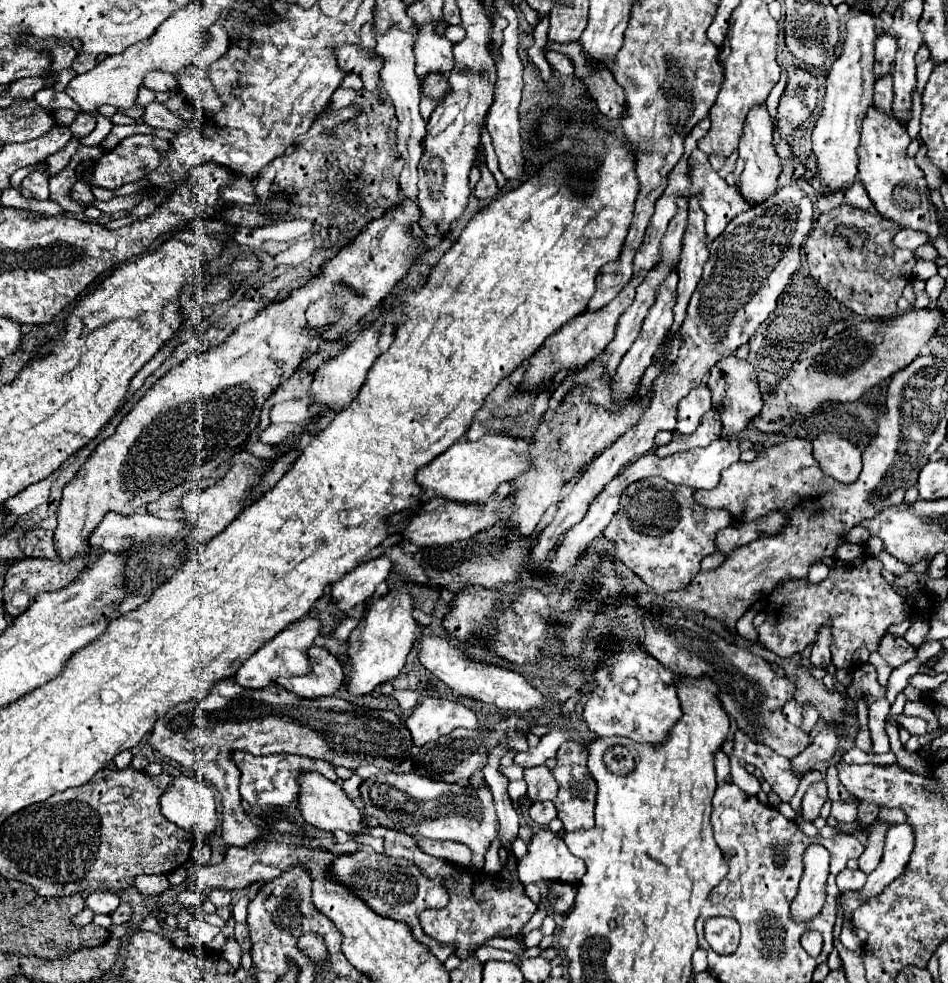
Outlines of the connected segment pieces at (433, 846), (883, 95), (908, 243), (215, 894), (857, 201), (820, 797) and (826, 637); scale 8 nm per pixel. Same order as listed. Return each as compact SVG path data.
M416 838L418 848L422 848L422 852L454 862L454 864L462 864L468 866L470 864L470 852L466 852L466 848L462 848L462 844L454 844L454 842L438 842L438 840L426 840L426 838Z
M892 74L890 76L884 76L882 80L876 82L874 86L874 106L876 108L884 108L884 110L890 110L890 102L892 102Z
M900 230L894 238L894 246L898 248L908 248L908 250L916 250L918 246L926 244L928 242L928 236L926 232L916 232L916 230Z
M212 890L208 894L208 900L218 908L218 906L230 906L232 902L232 894L230 892L222 892L222 890Z
M856 180L848 190L846 190L846 202L852 204L854 208L860 208L860 210L872 210L872 204L870 204L870 198L866 196L866 188Z
M820 780L820 782L814 782L804 798L802 798L802 818L804 820L816 820L820 816L820 808L822 804L828 800L828 794L826 794L826 782Z
M822 628L822 632L818 632L818 640L812 646L810 662L812 662L814 668L826 668L826 666L832 664L832 656L830 656L830 628Z

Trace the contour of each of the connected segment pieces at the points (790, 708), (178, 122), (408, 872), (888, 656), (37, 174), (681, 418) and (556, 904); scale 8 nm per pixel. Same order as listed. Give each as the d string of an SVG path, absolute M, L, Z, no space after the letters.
M790 700L790 702L784 706L784 716L786 716L792 724L800 726L800 724L802 724L802 706L800 706L796 700Z
M152 102L144 108L144 114L142 114L142 120L144 124L152 126L152 128L166 128L166 130L178 130L180 126L186 126L186 122L174 114L170 114L166 110L166 106L162 106L160 102Z
M356 852L356 854L344 854L338 856L332 864L332 874L348 886L356 896L360 896L370 908L382 916L388 918L398 918L410 926L412 936L416 942L422 942L440 962L446 962L450 954L454 954L454 946L432 942L428 936L424 938L422 928L418 924L418 912L424 908L442 908L448 904L450 894L444 886L442 878L426 878L420 868L410 864L410 860L402 858L388 858L376 852Z
M886 633L880 646L878 646L878 654L894 668L906 664L908 660L916 658L916 648L906 644L906 640L899 635Z
M40 162L42 168L30 172L24 180L22 180L22 188L28 188L38 200L48 200L48 180L50 180L50 172L46 162Z
M700 384L700 386L694 386L692 392L680 400L678 412L676 412L676 430L680 434L692 434L698 428L704 412L708 412L712 408L710 398L712 398L712 394L710 394L708 386Z
M554 882L546 890L546 900L548 900L552 912L556 912L556 914L566 914L574 904L574 896L576 896L576 884Z

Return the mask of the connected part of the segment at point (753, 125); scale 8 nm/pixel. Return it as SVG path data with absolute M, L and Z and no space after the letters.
M766 106L762 108L752 108L750 116L746 118L744 124L744 134L740 140L740 148L738 148L740 158L746 160L744 172L740 174L736 186L740 196L750 204L750 206L758 206L762 202L766 202L774 192L776 192L776 184L778 184L778 176L780 176L780 158L774 152L774 144L772 144L772 122L768 116Z

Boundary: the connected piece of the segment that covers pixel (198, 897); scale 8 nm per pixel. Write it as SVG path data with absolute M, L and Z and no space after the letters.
M182 892L178 896L178 902L184 906L202 906L204 896L202 896L202 892Z

